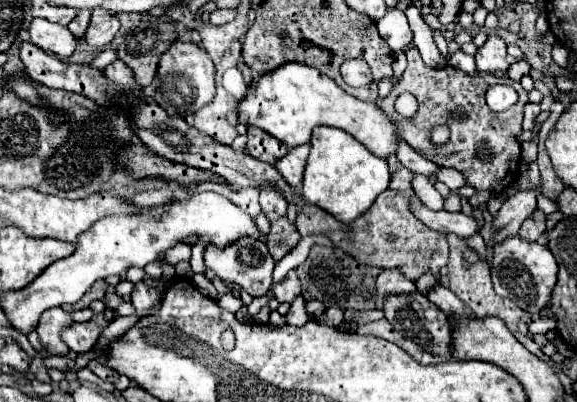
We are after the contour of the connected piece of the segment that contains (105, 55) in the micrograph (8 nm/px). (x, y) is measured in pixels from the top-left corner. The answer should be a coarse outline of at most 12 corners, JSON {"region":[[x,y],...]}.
{"region":[[111,48],[101,50],[93,66],[105,68],[109,66],[113,60],[117,60],[115,50]]}

